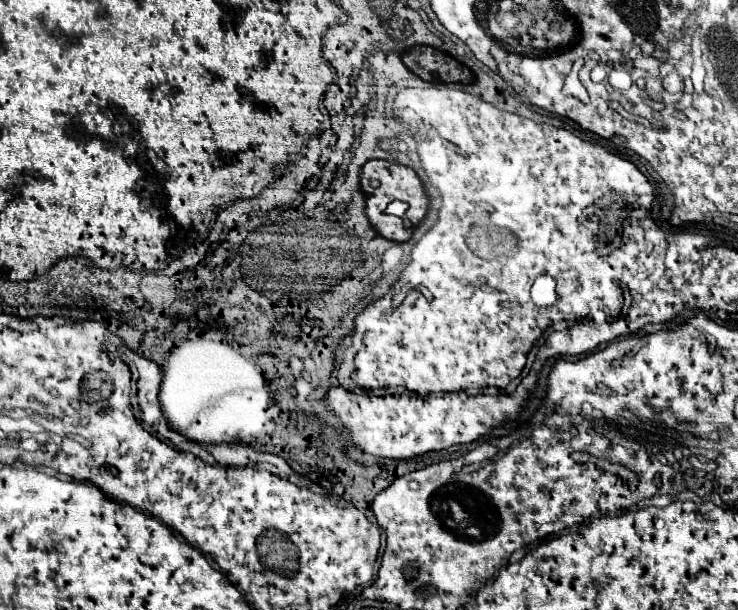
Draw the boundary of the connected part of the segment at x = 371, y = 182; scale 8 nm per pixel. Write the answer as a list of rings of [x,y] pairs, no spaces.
[[[372,159],[364,165],[362,169],[362,191],[366,195],[366,215],[372,223],[372,227],[376,227],[376,231],[380,235],[384,235],[386,239],[394,239],[398,243],[404,243],[412,237],[412,231],[406,231],[404,227],[404,221],[402,219],[396,219],[396,217],[390,217],[386,215],[386,205],[394,199],[398,201],[406,201],[410,205],[408,209],[408,219],[412,221],[412,225],[420,225],[424,221],[424,215],[428,211],[428,195],[424,191],[424,185],[420,181],[420,177],[408,169],[408,167],[402,167],[398,163],[390,163],[390,161],[378,161],[378,159]]]

